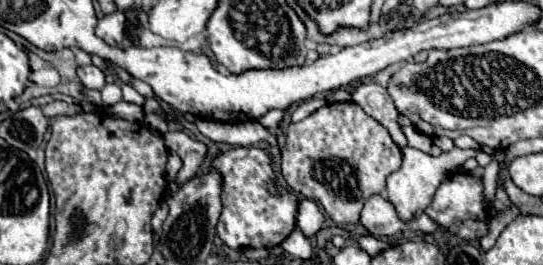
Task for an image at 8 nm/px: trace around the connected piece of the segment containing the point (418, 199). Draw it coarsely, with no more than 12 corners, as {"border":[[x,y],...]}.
{"border":[[402,148],[388,176],[388,200],[408,222],[420,216],[450,172],[476,150],[438,158]]}

